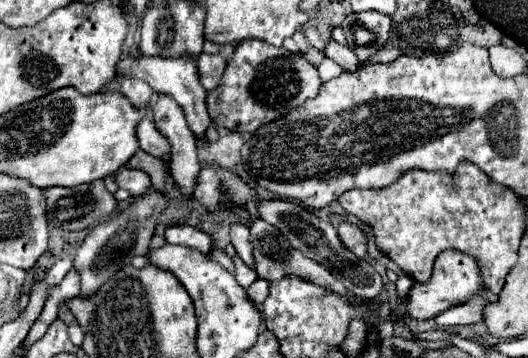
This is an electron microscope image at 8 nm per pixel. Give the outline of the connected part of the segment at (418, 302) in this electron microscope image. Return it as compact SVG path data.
M445 250L437 256L435 260L435 266L433 266L433 274L429 278L427 284L413 284L413 288L409 290L407 294L407 314L413 316L413 318L421 318L421 320L427 320L427 318L435 318L439 316L441 312L453 308L453 306L461 306L461 304L467 304L469 300L473 298L485 298L487 302L496 302L496 295L487 292L483 288L483 280L481 280L481 268L479 268L479 262L473 260L471 254L465 254L465 252L459 252L459 250Z

